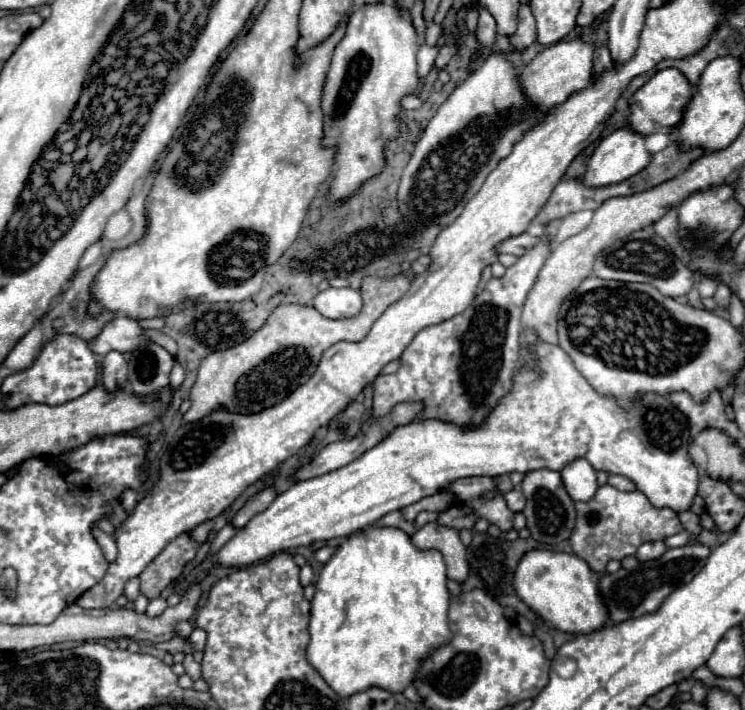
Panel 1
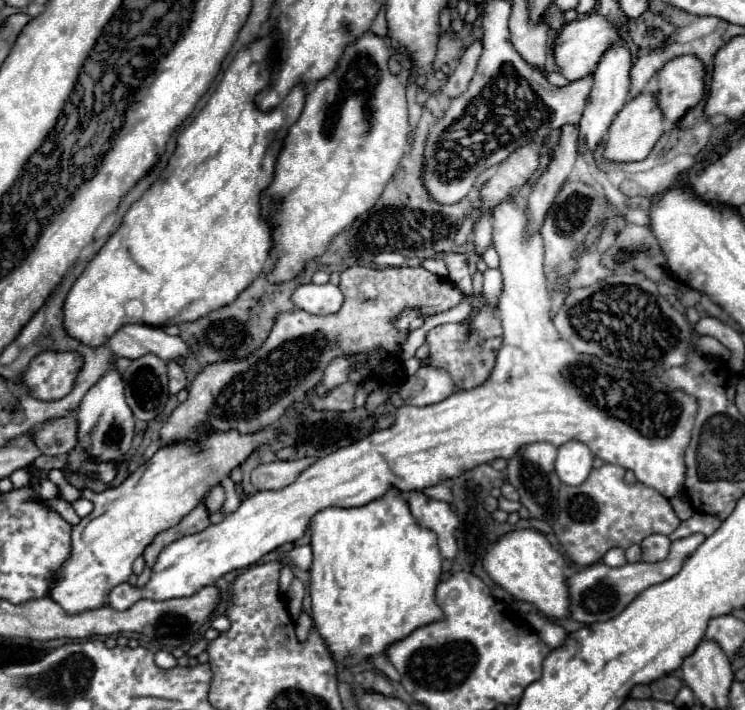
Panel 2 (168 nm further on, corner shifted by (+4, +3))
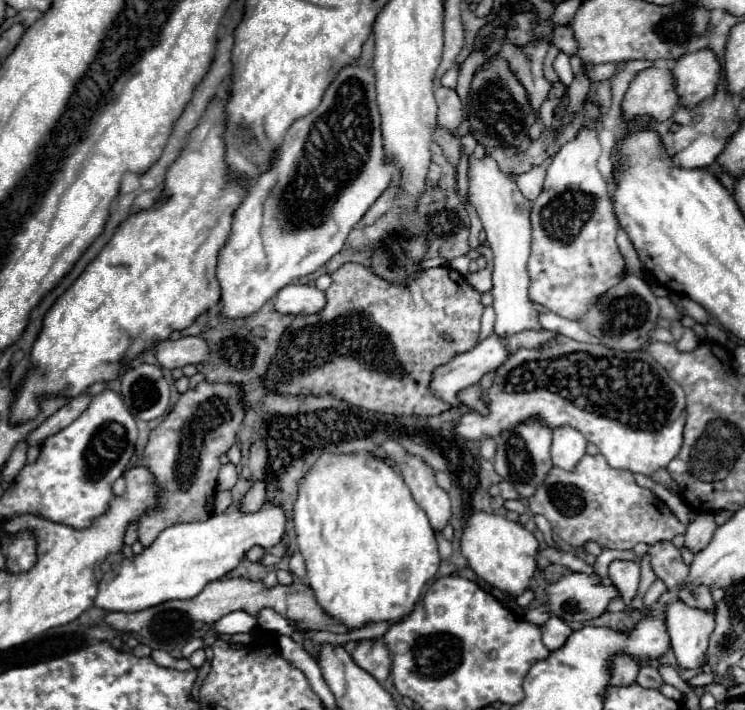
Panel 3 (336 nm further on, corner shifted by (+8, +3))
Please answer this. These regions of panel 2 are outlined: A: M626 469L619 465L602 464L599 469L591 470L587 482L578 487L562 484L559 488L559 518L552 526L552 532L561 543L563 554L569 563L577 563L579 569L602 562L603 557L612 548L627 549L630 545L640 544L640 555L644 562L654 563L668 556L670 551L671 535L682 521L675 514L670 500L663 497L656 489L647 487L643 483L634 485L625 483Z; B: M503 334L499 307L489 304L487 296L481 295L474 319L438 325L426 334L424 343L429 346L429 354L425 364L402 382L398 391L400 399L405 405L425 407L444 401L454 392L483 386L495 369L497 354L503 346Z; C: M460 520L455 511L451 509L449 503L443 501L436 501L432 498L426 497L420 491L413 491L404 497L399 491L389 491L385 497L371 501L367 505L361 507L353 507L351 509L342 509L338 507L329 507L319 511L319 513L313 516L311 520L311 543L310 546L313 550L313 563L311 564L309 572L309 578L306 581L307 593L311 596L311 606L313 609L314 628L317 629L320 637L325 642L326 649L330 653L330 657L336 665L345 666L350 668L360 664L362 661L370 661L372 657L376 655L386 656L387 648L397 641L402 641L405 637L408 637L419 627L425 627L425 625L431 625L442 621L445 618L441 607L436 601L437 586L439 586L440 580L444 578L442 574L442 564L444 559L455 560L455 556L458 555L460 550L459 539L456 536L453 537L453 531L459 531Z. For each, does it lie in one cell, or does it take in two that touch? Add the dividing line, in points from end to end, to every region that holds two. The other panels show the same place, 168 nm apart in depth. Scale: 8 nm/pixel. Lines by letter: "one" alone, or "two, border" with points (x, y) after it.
A: two, border (667, 536), (660, 533), (649, 534), (639, 543)
B: two, border (424, 366), (442, 369), (450, 377), (455, 391)
C: two, border (407, 497), (412, 517), (420, 526), (429, 528), (435, 534), (437, 546), (444, 558)

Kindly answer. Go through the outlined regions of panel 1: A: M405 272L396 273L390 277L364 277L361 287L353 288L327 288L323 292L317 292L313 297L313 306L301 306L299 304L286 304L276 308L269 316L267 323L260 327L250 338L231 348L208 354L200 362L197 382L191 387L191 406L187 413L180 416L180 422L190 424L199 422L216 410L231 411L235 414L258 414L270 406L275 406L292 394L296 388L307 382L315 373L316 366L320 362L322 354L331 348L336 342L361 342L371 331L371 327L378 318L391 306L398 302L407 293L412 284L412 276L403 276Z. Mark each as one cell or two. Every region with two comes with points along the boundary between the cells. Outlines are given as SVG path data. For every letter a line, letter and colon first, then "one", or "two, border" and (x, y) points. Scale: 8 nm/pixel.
A: two, border (358, 289), (362, 298), (362, 306), (355, 315), (350, 317), (327, 317), (312, 307)

